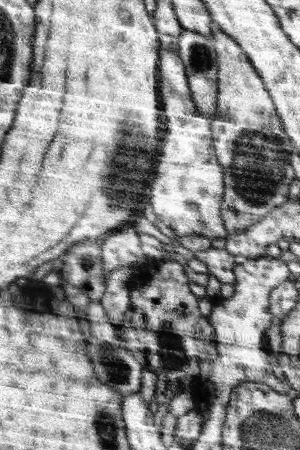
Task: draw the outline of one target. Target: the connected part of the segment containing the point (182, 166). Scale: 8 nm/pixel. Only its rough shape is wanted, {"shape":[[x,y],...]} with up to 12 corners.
{"shape":[[162,50],[150,186],[177,237],[226,238],[224,175],[181,55]]}

